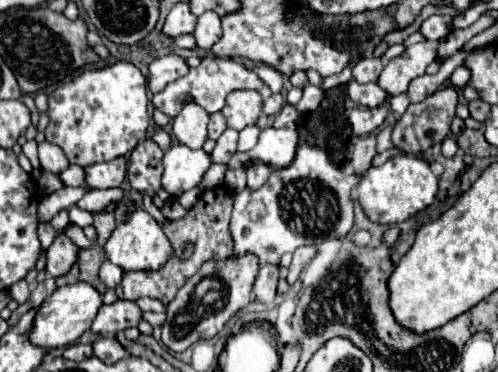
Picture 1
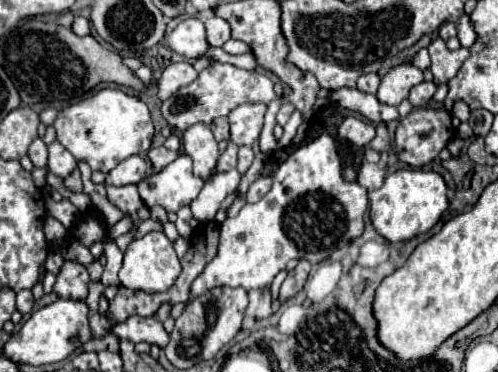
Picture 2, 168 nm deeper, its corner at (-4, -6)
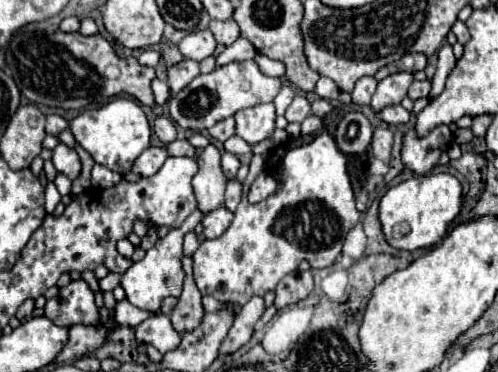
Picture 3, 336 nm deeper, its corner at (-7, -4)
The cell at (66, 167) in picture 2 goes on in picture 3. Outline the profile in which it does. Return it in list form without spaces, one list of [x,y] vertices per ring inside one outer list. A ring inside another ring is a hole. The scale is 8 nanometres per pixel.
[[[59,144],[53,150],[53,164],[55,164],[57,172],[63,172],[71,180],[75,180],[81,172],[81,162],[79,162],[77,152],[65,144]]]

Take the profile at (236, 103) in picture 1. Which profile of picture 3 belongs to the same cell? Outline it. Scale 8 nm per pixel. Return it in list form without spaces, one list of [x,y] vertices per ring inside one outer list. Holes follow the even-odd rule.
[[[273,102],[257,104],[235,114],[237,136],[249,144],[271,138],[275,130],[276,112]]]

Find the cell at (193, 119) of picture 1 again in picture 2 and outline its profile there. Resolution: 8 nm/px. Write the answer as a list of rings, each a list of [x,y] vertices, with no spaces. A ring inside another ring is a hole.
[[[198,122],[186,128],[182,134],[182,148],[194,160],[194,174],[206,180],[220,156],[218,142],[214,140],[210,126]]]

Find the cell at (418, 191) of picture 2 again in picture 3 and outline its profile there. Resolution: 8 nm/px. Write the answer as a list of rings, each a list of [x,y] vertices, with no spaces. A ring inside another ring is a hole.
[[[425,174],[425,176],[413,176],[411,180],[405,180],[391,188],[379,204],[379,220],[383,226],[385,240],[399,250],[421,250],[435,246],[441,242],[441,238],[447,234],[449,224],[459,216],[461,212],[461,184],[451,174]],[[407,224],[409,234],[399,234],[397,226]]]

